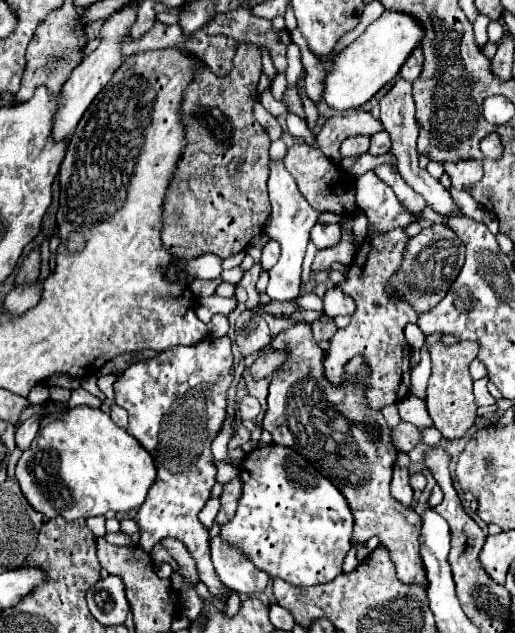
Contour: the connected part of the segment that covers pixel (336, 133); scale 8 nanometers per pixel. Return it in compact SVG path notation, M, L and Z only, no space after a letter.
M350 113L350 115L334 115L330 117L322 131L318 133L318 147L320 151L332 161L340 163L340 145L346 137L366 135L372 137L382 131L382 123L372 117L372 113Z

